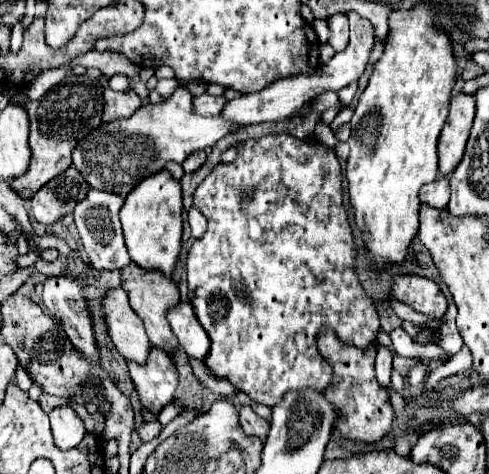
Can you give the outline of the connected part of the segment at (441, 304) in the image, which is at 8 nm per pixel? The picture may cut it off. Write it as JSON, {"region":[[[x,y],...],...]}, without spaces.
{"region":[[[398,276],[394,280],[394,298],[412,306],[416,312],[441,318],[446,314],[446,298],[438,284],[422,276]]]}

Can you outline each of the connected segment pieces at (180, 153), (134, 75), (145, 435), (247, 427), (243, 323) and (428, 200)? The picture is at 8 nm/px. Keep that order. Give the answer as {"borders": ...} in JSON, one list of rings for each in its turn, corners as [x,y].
{"borders":[[[[178,86],[166,102],[144,104],[132,116],[102,122],[96,130],[86,134],[72,152],[72,166],[80,170],[90,188],[108,190],[124,198],[146,176],[162,170],[166,162],[174,160],[182,164],[192,152],[214,146],[222,136],[238,128],[240,126],[232,126],[232,122],[222,116],[206,118],[194,114],[192,95],[184,86]]],[[[90,50],[88,54],[84,56],[78,56],[70,62],[72,66],[84,66],[84,68],[98,68],[102,74],[106,76],[114,76],[114,74],[126,74],[128,78],[132,78],[134,82],[134,90],[142,96],[142,98],[148,98],[148,92],[146,92],[146,84],[140,82],[140,68],[136,64],[132,64],[126,56],[122,54],[114,54],[114,52],[98,52],[98,50]]],[[[152,420],[152,422],[144,422],[144,424],[140,424],[134,432],[142,438],[142,442],[150,442],[152,438],[156,438],[158,434],[160,434],[160,424],[156,422],[156,420]]],[[[242,406],[240,426],[242,426],[244,434],[248,434],[248,436],[256,436],[256,438],[262,438],[262,440],[266,438],[266,420],[256,416],[250,406]]],[[[276,134],[276,136],[262,136],[256,140],[246,140],[246,142],[240,142],[236,148],[238,148],[236,160],[230,164],[216,166],[194,192],[194,208],[206,216],[208,230],[202,238],[194,240],[194,244],[190,246],[190,252],[188,252],[190,304],[194,306],[194,312],[200,320],[200,324],[204,326],[204,330],[210,336],[208,358],[204,358],[204,364],[210,370],[210,374],[214,374],[218,378],[226,378],[238,392],[248,394],[254,402],[260,402],[266,406],[276,406],[282,402],[282,398],[288,390],[312,388],[312,390],[322,392],[330,384],[332,366],[328,364],[328,360],[324,360],[320,356],[316,342],[314,342],[316,334],[322,326],[332,328],[342,342],[364,350],[376,342],[380,324],[378,324],[378,312],[376,312],[372,300],[360,288],[358,276],[354,272],[356,246],[354,246],[354,236],[352,236],[352,230],[348,224],[346,210],[342,206],[342,170],[340,170],[340,162],[338,162],[334,150],[316,140],[298,140],[290,134]]],[[[440,178],[436,182],[430,182],[422,186],[420,190],[420,200],[424,204],[430,204],[434,208],[444,208],[450,200],[450,190],[448,190],[448,178]]]]}

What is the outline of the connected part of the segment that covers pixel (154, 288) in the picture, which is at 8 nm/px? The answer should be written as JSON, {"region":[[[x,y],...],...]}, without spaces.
{"region":[[[130,262],[128,266],[122,268],[122,288],[128,294],[132,310],[144,322],[146,334],[150,338],[150,344],[162,348],[164,352],[166,350],[174,352],[174,348],[178,346],[178,340],[172,334],[172,328],[170,328],[168,320],[166,320],[166,310],[172,308],[172,306],[176,306],[180,302],[180,294],[178,294],[178,286],[172,282],[172,278],[160,274],[160,270],[140,270],[140,266],[136,266],[134,262]]]}

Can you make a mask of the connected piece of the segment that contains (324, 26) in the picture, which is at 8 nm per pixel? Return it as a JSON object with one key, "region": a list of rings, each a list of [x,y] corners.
{"region":[[[328,19],[315,20],[312,24],[318,40],[321,44],[326,44],[330,35],[330,30],[328,28]]]}

